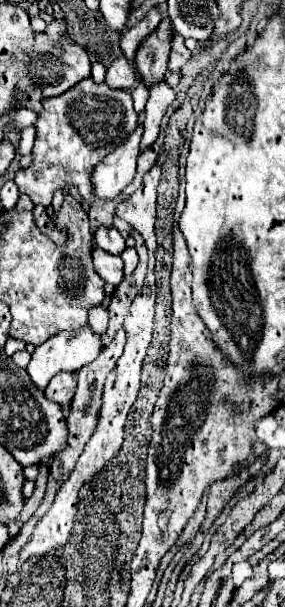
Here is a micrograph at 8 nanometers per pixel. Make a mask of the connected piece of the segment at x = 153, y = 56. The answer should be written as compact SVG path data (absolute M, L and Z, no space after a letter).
M164 18L160 26L142 42L136 52L136 70L146 86L164 80L168 70L168 56L172 50L172 22Z

